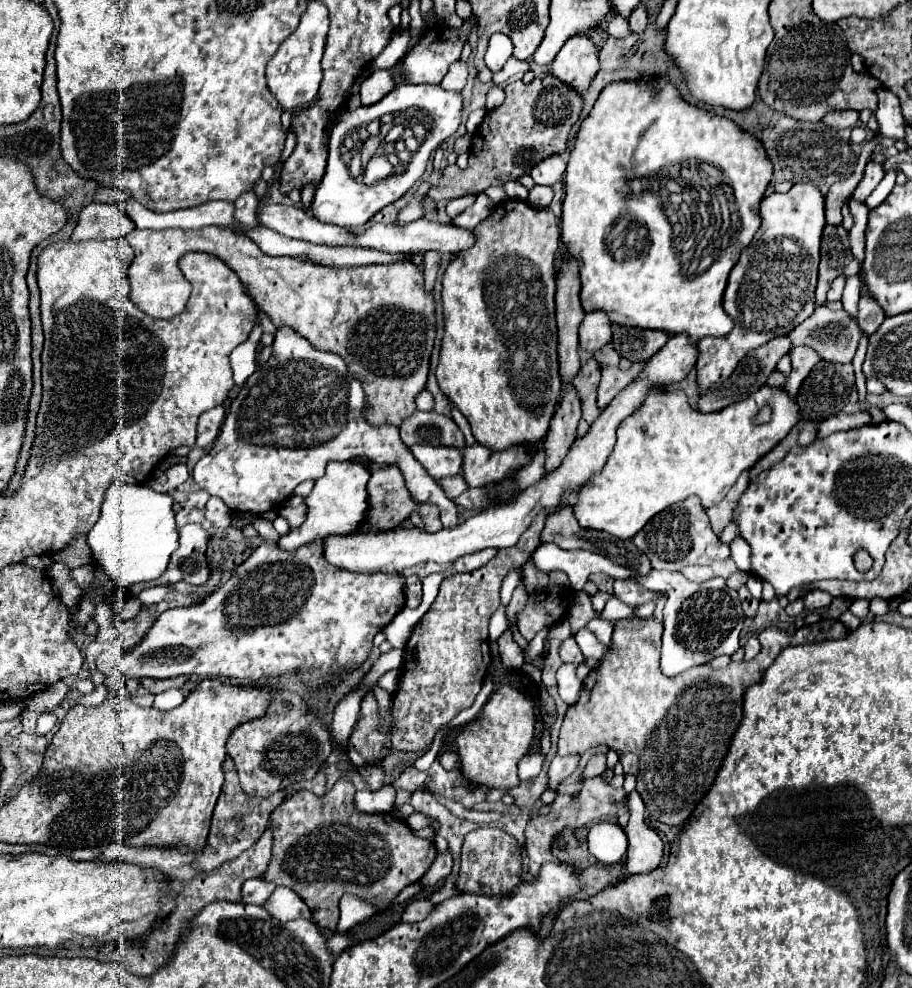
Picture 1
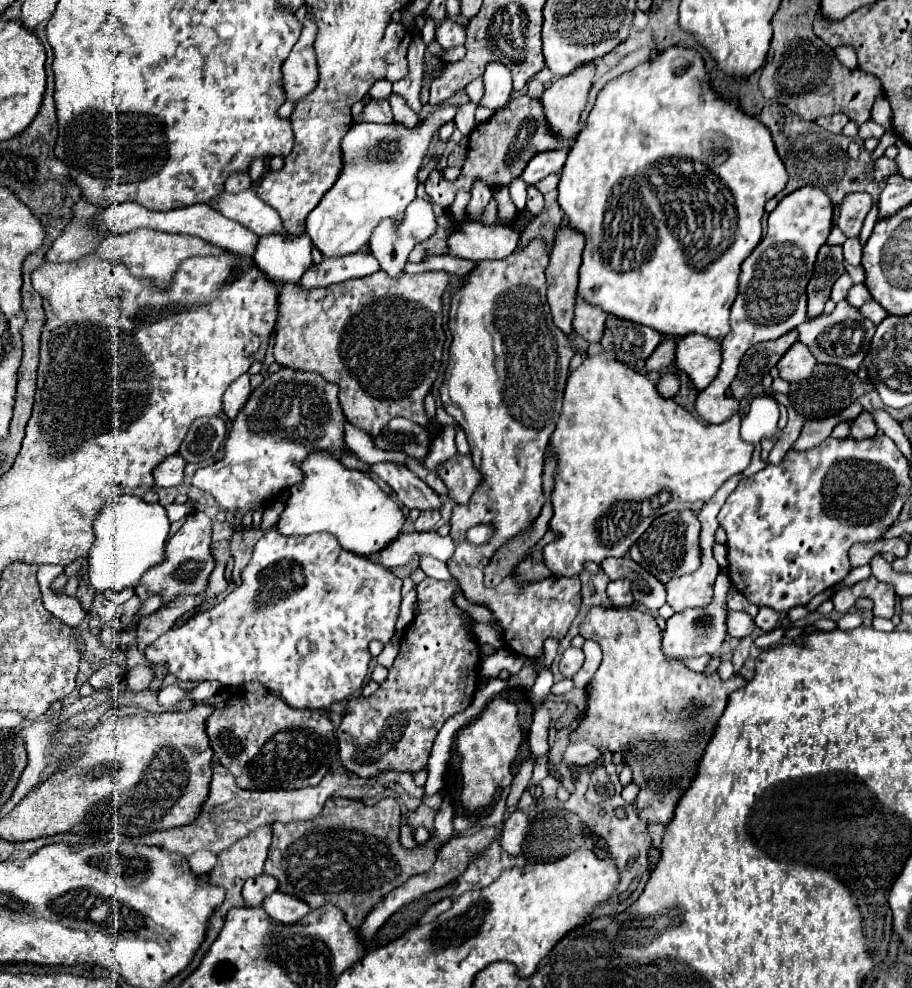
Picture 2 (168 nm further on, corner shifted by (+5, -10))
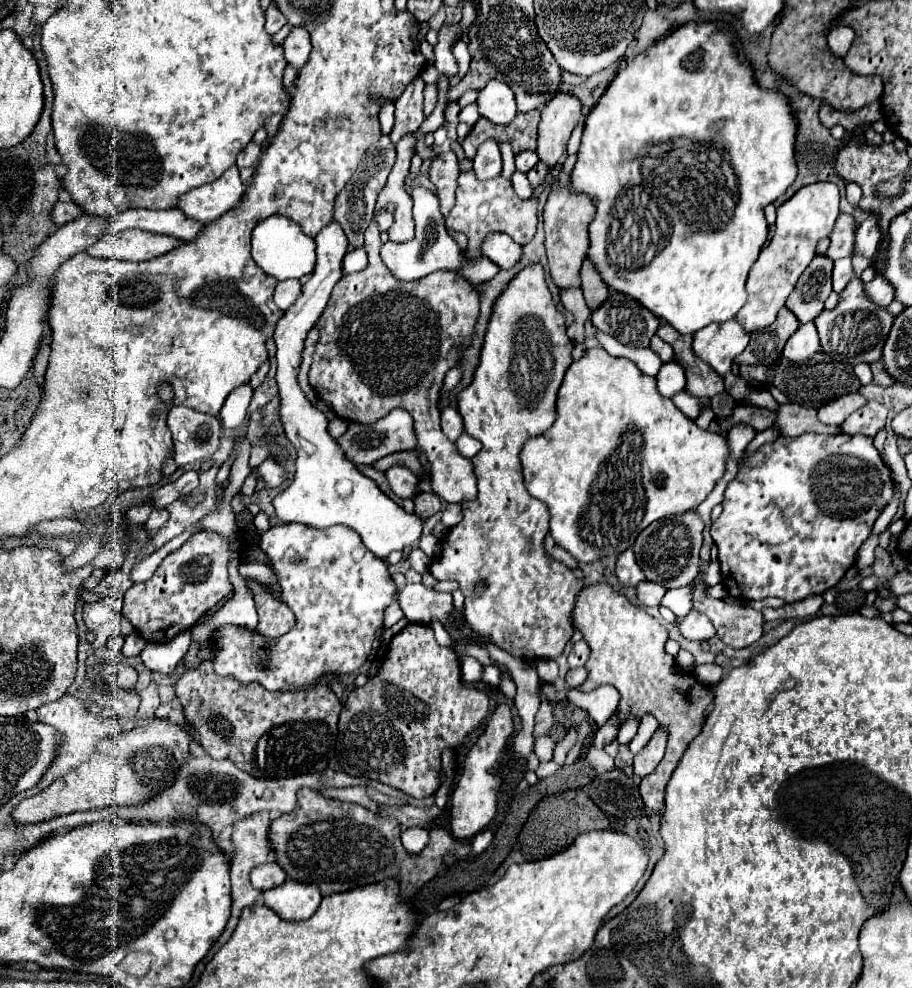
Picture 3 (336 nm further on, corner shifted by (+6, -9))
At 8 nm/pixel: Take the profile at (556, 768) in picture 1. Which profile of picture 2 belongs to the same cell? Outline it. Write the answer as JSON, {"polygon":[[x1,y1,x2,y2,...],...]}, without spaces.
{"polygon":[[574,742,568,746,568,750,564,754,564,762,570,766,584,768,584,766,596,764,600,756,602,756,602,752,596,746,588,744,588,742]]}

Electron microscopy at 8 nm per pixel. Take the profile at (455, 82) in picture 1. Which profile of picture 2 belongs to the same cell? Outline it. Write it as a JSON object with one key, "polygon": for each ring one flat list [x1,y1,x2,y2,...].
{"polygon":[[466,104,466,106,460,108,458,116,454,118,456,128,462,132,462,136,468,136,472,132,472,128,476,126,476,122,474,122,474,110,476,110,474,104]]}

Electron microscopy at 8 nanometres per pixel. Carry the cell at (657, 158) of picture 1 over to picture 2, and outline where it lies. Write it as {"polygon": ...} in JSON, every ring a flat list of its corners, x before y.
{"polygon":[[684,46,666,48,654,60,642,62,634,70,610,80,598,92,598,98,588,116,588,122,580,130,574,146,570,148,568,160,562,168,562,178,558,184,558,202,568,216,568,224,584,232,586,236,584,260,580,266,578,294,584,296,584,300,588,300,590,304,602,306,612,316,620,316,624,320,632,320,636,324,656,328,664,336,682,338,694,332,708,334,712,338,726,336,730,332,730,324,728,324,730,308,738,296,740,266,762,240,764,204,770,198,774,198,786,186,786,182,788,182,788,172,776,152,770,130,758,118,748,116,740,108,740,102,736,98,730,100,712,90,708,72,704,68,704,58,696,50,684,48]]}

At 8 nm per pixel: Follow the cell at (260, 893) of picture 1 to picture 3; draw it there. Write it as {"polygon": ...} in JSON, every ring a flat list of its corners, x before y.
{"polygon":[[263,863,261,867,255,867,251,871,251,885,259,891,267,891,267,889,273,889,273,887,279,887,283,881,287,879,285,871,275,863]]}

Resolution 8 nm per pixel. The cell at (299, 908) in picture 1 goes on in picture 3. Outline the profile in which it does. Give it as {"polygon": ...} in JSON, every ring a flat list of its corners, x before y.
{"polygon":[[285,881,283,885,265,891,263,901,281,919,303,921,317,911,321,903,321,893,313,885]]}

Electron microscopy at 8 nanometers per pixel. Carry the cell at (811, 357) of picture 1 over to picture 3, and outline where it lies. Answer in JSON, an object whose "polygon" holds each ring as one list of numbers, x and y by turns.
{"polygon":[[813,323,799,325,783,349,783,357,789,363,805,363,819,351,819,337]]}

